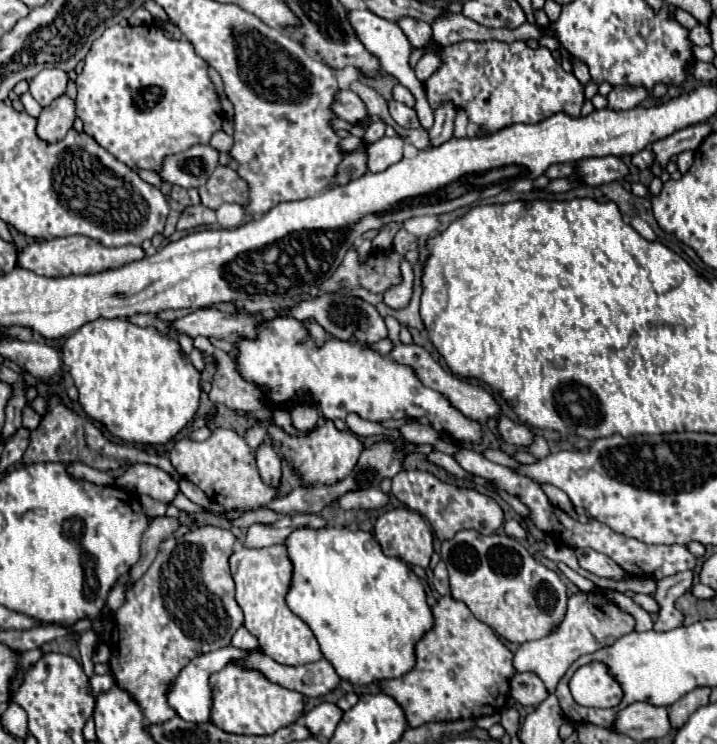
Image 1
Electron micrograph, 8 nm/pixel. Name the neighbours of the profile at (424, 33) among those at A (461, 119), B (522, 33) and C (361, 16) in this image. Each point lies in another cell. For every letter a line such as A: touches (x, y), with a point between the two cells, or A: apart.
A: apart
B: touches (432, 32)
C: touches (405, 34)

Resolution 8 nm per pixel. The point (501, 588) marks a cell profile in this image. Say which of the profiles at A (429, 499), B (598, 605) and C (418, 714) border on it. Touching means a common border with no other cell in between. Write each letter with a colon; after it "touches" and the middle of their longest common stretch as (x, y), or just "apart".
A: touches (467, 529)
B: touches (552, 628)
C: touches (475, 616)

